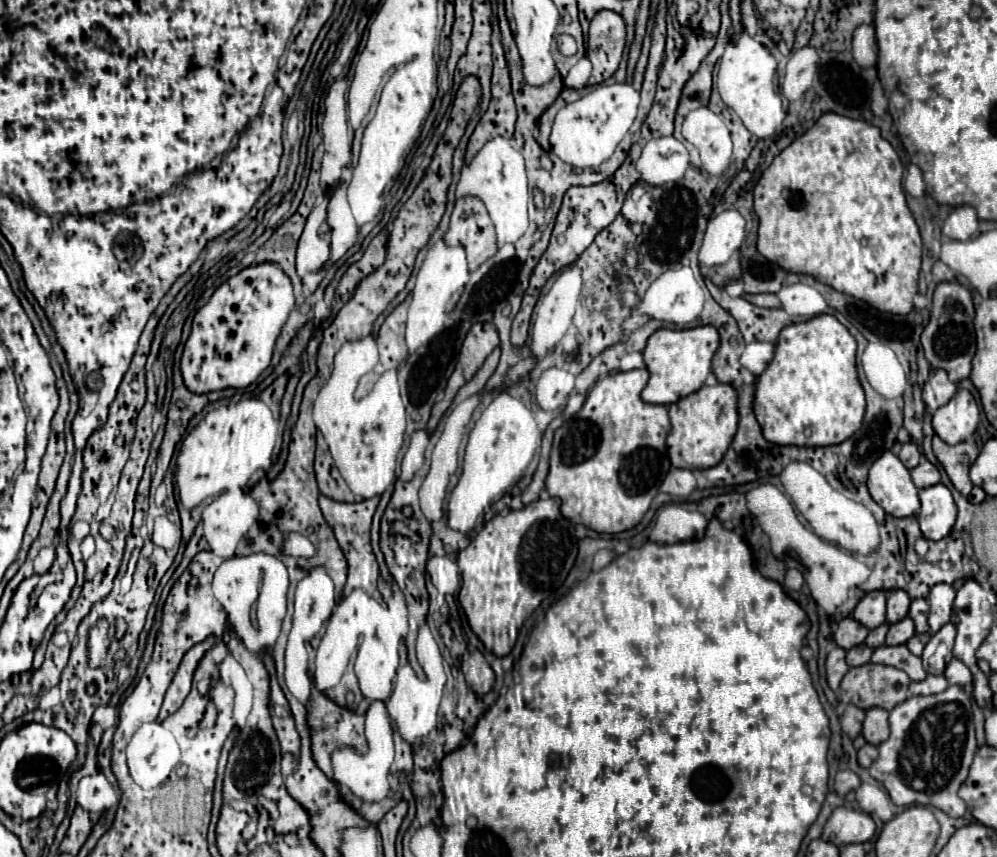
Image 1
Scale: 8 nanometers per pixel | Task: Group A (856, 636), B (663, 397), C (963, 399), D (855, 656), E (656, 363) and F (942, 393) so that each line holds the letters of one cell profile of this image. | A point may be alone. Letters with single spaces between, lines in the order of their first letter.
A
B E
C
D
F

